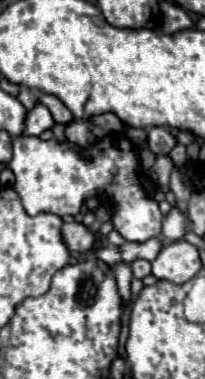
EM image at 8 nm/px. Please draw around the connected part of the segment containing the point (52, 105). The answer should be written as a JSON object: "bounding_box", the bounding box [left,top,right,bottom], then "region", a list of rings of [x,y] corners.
{"bounding_box":[38,94,72,126],"region":[[[40,94],[38,96],[38,100],[40,100],[40,104],[44,104],[50,112],[52,112],[52,116],[54,116],[54,120],[56,120],[56,124],[62,124],[62,126],[68,126],[70,122],[72,122],[72,114],[68,112],[68,108],[56,98],[56,96],[50,96],[50,94]]]}

